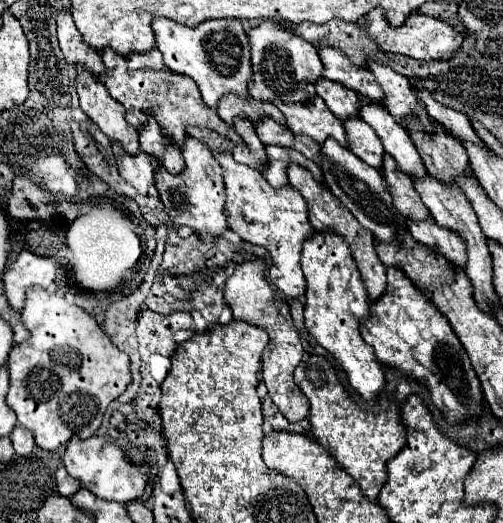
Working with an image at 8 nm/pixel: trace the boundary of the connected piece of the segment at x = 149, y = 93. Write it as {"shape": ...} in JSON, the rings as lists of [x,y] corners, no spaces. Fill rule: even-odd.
{"shape":[[[104,50],[102,60],[106,66],[106,72],[102,76],[104,86],[108,88],[110,96],[124,104],[126,108],[126,122],[134,126],[136,130],[144,128],[148,124],[148,118],[154,116],[164,132],[164,138],[170,144],[184,146],[184,140],[188,138],[186,126],[204,126],[210,130],[216,130],[218,134],[230,138],[236,146],[242,146],[244,140],[228,126],[214,110],[208,110],[200,98],[200,90],[192,78],[182,76],[182,74],[170,74],[166,64],[162,62],[162,54],[158,50],[152,50],[148,54],[130,54],[130,56],[120,56],[114,54],[114,50]],[[166,76],[172,76],[174,82],[166,80]],[[146,110],[146,112],[144,112]]]}

